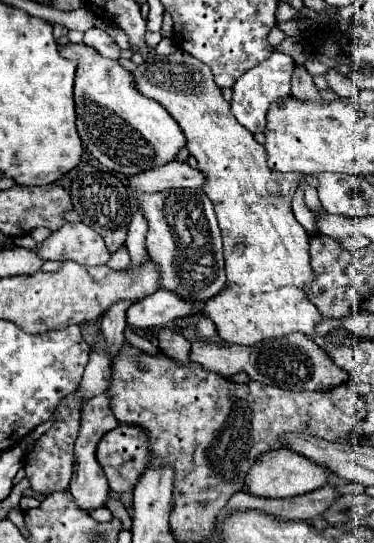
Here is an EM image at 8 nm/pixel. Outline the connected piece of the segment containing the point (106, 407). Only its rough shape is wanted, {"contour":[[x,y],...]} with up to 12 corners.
{"contour":[[106,394],[82,406],[68,490],[90,512],[108,480],[96,460],[100,438],[118,426]]}

